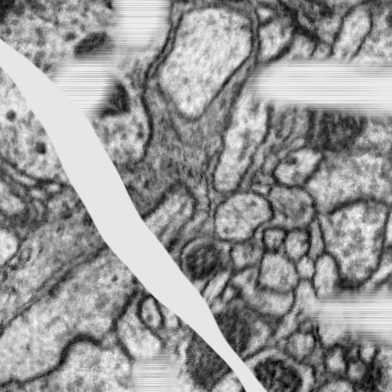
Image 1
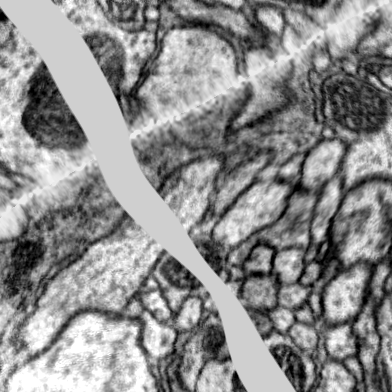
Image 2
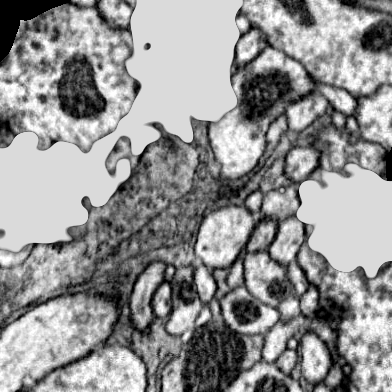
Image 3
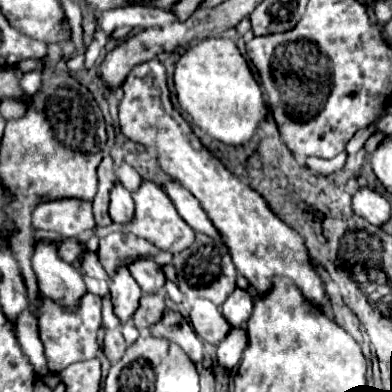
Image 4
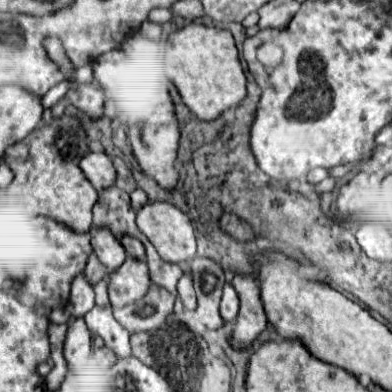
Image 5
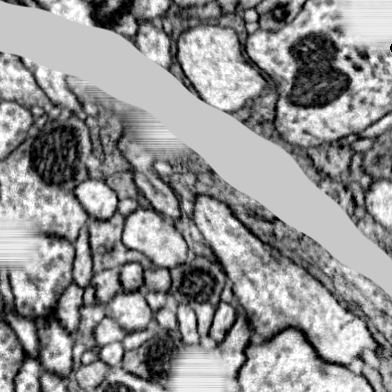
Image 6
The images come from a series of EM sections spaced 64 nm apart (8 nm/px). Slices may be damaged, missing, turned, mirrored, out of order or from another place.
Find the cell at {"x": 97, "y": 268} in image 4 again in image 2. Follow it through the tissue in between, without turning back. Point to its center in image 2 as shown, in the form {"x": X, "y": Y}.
{"x": 313, "y": 271}

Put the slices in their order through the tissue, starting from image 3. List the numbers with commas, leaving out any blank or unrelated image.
3, 5, 1, 6, 2, 4

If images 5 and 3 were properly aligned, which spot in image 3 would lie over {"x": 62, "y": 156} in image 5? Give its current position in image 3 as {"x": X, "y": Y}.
{"x": 329, "y": 156}

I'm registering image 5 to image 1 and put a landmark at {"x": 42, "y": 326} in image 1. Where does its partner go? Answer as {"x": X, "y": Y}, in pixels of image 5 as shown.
{"x": 331, "y": 311}

